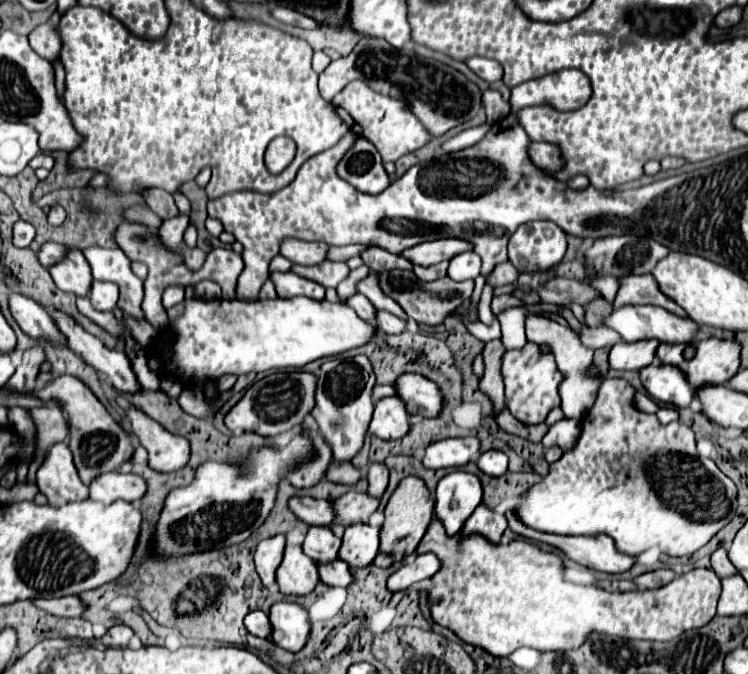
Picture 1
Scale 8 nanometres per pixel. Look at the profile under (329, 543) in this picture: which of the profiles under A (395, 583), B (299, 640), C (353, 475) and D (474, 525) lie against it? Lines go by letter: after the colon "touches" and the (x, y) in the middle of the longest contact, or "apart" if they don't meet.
A: apart
B: apart
C: apart
D: apart

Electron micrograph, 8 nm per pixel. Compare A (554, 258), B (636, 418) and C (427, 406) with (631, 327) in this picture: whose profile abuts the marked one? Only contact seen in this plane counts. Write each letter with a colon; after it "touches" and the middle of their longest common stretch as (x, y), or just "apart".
A: apart
B: apart
C: apart

